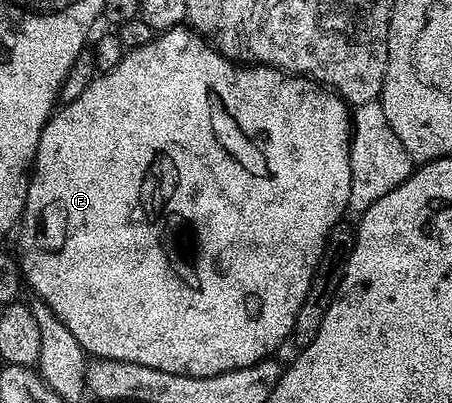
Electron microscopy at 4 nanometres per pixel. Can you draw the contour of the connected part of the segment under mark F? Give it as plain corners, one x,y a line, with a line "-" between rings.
179,26
170,28
167,32
160,32
153,40
149,40
144,46
131,48
123,55
122,60
112,70
95,75
93,82
72,102
62,104
44,126
40,134
40,142
36,146
36,154
32,171
30,173
30,185
28,186
28,198
26,209
22,212
20,231
18,236
18,250
16,257
21,268
21,277
27,289
31,288
33,295
43,300
52,308
60,322
72,332
73,337
79,342
84,352
91,357
100,360
115,360
116,362
136,362
140,366
152,366
152,370
164,370
168,374
184,374
185,376
215,376
232,370
250,368
259,364
261,360
273,357
274,351
285,340
291,339
296,322
296,314
300,314
300,306
310,289
310,283
314,277
314,271
324,259
326,242
330,239
330,231
347,215
350,202
350,187
352,186
352,170
350,169
350,133
352,131
352,112
345,100
337,92
318,83
317,80
308,80
304,76
295,76
289,72
281,72
279,68
267,68
265,66
243,66
235,61
221,56
213,44
202,39
193,28

